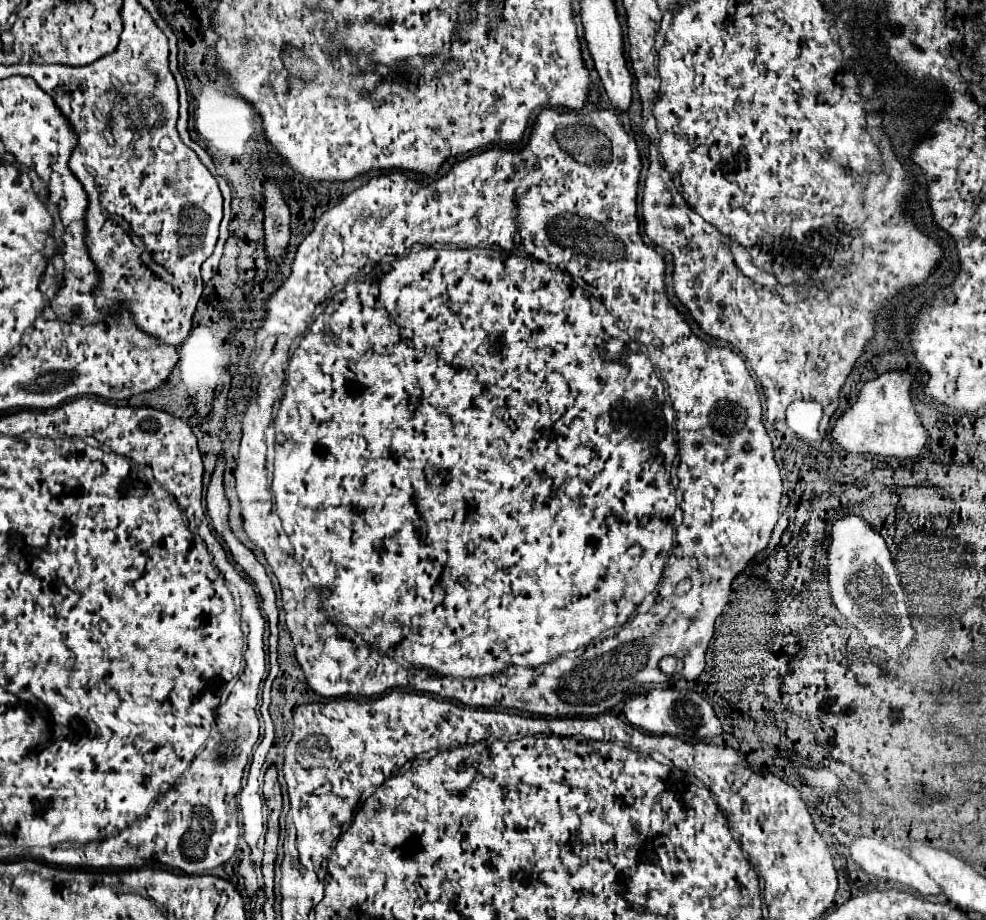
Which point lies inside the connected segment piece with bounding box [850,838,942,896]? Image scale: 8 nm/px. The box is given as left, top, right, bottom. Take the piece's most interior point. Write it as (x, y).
(881, 860)

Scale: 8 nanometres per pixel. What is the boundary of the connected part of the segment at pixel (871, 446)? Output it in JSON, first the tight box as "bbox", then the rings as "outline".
{"bbox":[830,370,926,458],"outline":[[[890,370],[860,390],[858,400],[848,408],[832,428],[830,436],[848,454],[878,454],[896,458],[914,458],[926,444],[926,432],[912,402],[914,374],[906,370]]]}

